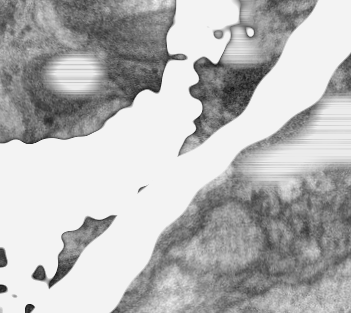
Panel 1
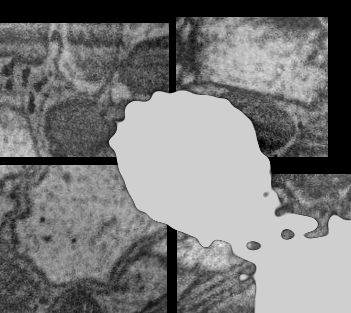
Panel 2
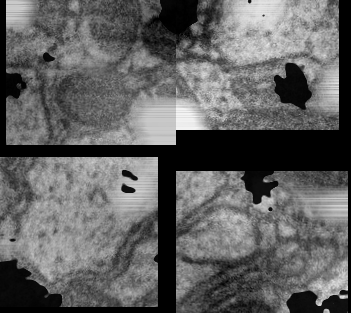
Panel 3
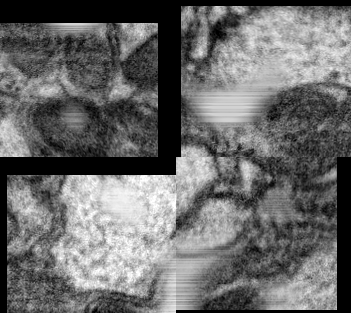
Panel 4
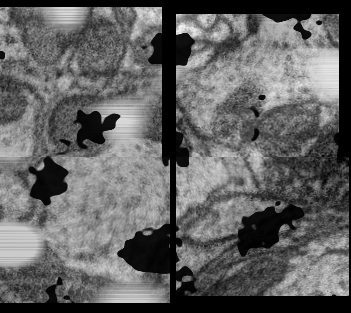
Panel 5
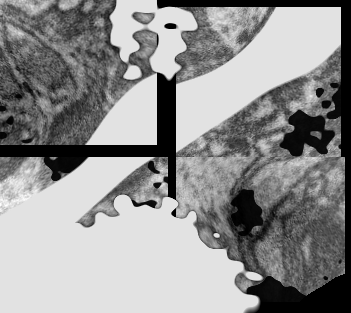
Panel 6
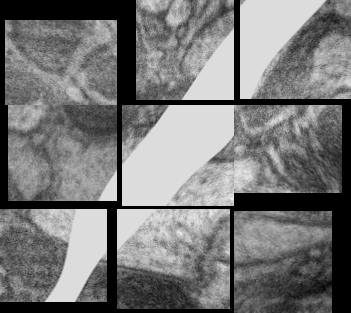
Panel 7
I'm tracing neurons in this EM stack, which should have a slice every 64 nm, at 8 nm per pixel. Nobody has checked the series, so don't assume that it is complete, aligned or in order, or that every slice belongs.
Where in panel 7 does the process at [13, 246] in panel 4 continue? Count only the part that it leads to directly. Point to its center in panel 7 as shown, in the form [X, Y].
[32, 174]

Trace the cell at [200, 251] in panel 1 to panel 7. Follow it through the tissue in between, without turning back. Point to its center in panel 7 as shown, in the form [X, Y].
[272, 239]

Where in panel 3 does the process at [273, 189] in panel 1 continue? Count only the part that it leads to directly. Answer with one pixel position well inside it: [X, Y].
[266, 228]

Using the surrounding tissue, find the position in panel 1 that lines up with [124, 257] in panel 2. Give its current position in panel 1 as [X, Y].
[158, 266]

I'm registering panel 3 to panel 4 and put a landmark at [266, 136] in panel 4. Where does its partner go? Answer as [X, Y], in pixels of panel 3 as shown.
[247, 108]

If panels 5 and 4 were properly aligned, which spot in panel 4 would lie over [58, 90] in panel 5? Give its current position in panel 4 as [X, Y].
[48, 98]

